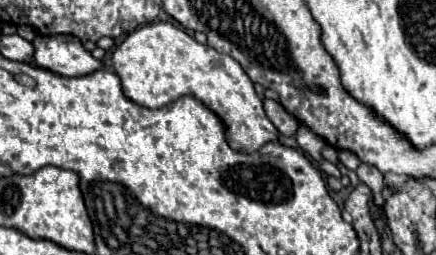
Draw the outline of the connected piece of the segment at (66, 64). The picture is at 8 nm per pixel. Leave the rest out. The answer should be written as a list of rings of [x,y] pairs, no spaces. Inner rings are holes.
[[[35,36],[33,48],[35,48],[35,54],[33,54],[31,62],[35,66],[51,70],[59,76],[85,76],[85,74],[91,74],[101,68],[101,62],[95,60],[91,56],[91,52],[87,52],[75,36]]]

